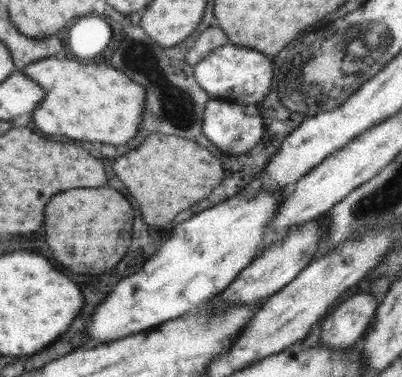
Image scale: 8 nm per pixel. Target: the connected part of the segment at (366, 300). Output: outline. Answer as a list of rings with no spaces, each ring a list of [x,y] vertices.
[[[361,293],[348,298],[323,323],[320,345],[328,345],[338,351],[359,345],[373,322],[377,307],[370,294]]]

